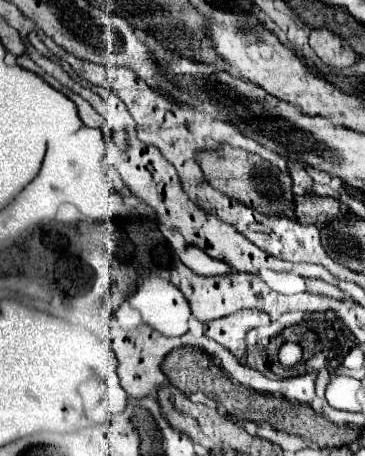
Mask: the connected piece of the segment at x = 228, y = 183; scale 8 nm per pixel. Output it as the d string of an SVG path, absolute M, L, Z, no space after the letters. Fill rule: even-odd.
M218 146L216 150L202 150L198 152L198 164L204 170L204 178L216 190L224 192L226 196L256 208L262 214L282 214L292 208L292 180L290 174L276 168L274 164L262 160L258 154L234 148L234 146Z

